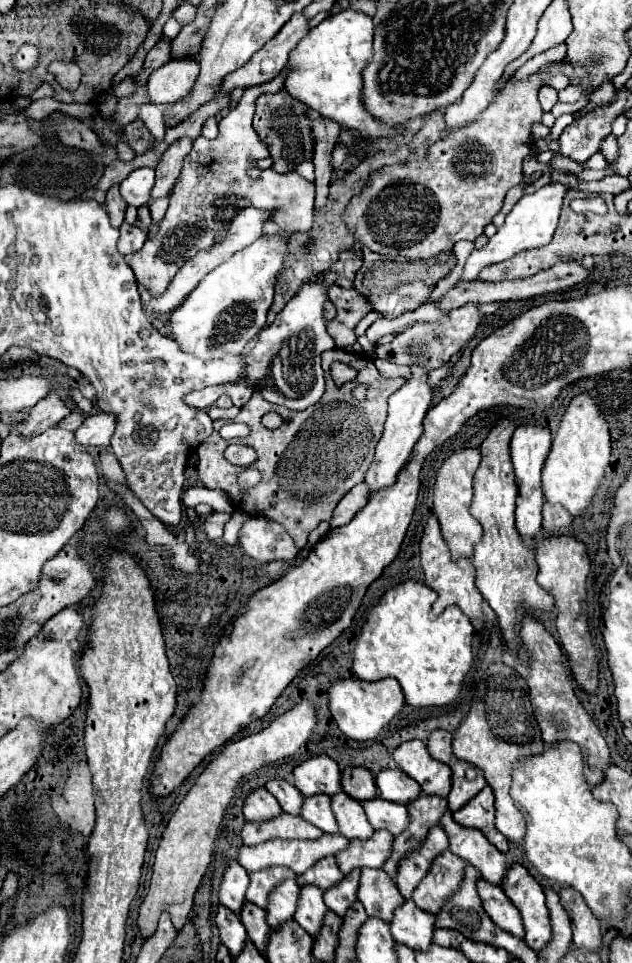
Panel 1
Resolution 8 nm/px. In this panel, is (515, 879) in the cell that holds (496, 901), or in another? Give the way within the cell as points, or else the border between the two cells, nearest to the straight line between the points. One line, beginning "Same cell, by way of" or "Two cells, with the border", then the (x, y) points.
Two cells, with the border (501, 886), (506, 897), (512, 901), (522, 916), (525, 931), (524, 938)

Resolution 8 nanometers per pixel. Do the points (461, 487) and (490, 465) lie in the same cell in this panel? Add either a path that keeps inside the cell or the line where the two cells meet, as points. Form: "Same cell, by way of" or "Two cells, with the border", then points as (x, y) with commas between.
Two cells, with the border (471, 558), (474, 545), (480, 542), (483, 533), (482, 526), (472, 517), (469, 510), (473, 499), (473, 478), (481, 461), (478, 447)

